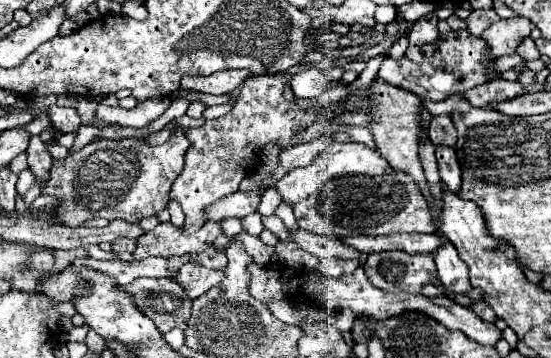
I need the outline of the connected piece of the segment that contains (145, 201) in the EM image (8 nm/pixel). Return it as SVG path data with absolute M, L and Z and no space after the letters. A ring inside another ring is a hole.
M176 127L170 135L170 139L164 145L148 145L138 137L130 139L92 139L88 145L84 145L80 151L70 151L66 159L52 161L50 177L42 185L42 195L52 195L58 199L58 203L52 209L38 211L40 217L54 217L58 225L66 227L82 227L90 219L124 219L128 223L140 223L144 217L154 217L168 205L168 191L174 183L174 179L184 169L184 153L190 147L190 141L184 137L184 133Z

